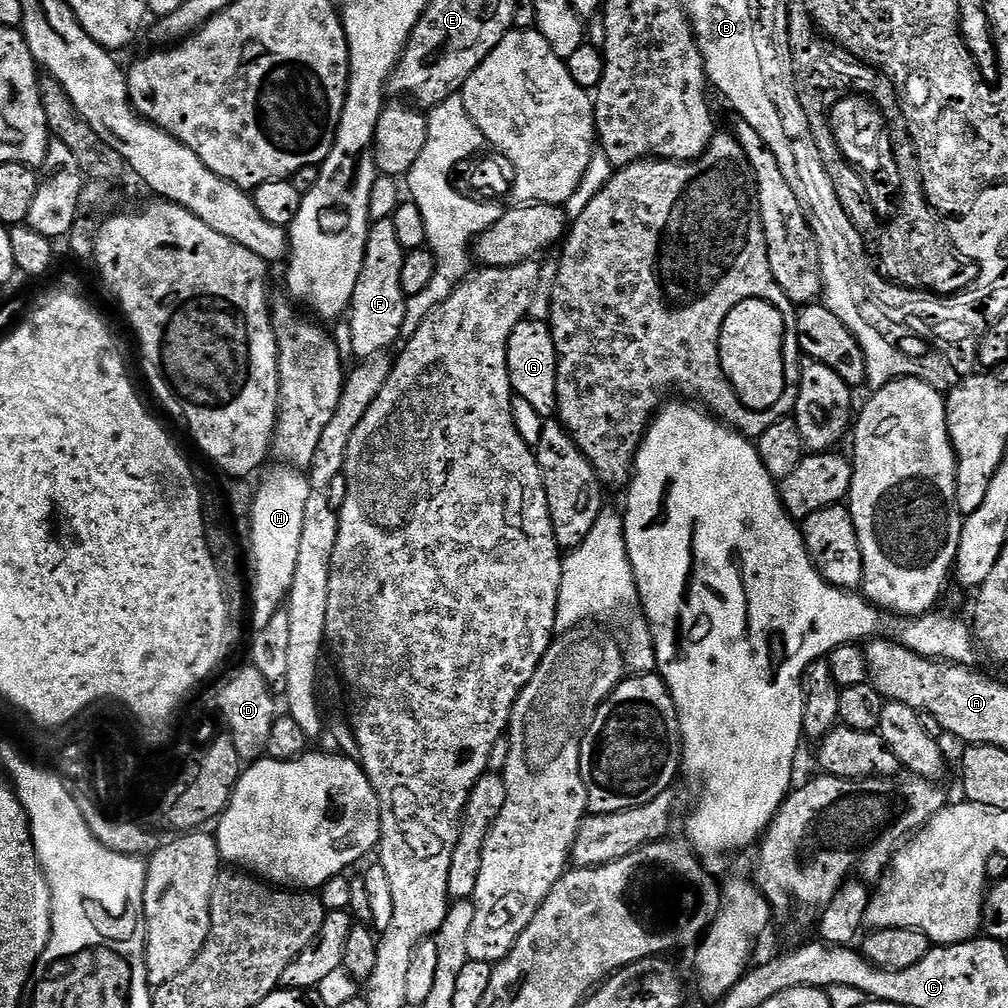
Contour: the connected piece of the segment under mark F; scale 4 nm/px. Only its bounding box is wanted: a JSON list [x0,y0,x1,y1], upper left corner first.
[347,220,408,360]

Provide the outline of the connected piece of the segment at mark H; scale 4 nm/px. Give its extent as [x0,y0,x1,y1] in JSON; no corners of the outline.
[250,466,310,629]

